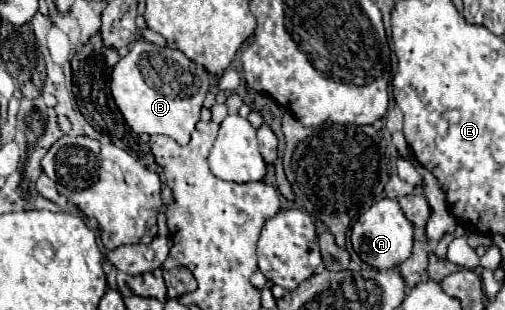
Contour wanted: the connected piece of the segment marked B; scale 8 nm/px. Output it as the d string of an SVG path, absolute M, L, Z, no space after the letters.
M138 40L132 50L114 66L110 84L114 102L134 132L170 136L180 146L190 142L190 136L200 120L200 110L208 88L210 76L204 66L198 66L180 50L160 48L146 40Z

